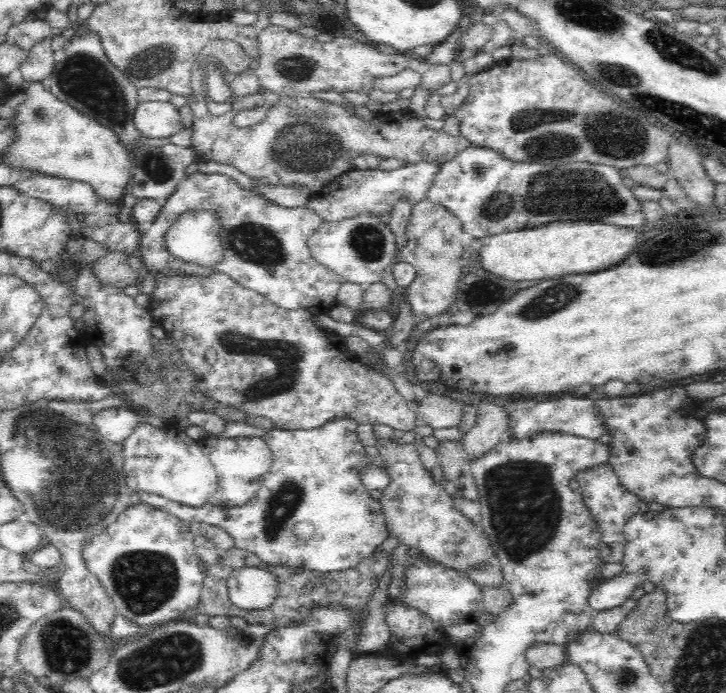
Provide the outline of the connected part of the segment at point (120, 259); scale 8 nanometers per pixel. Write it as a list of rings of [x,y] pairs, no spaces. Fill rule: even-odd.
[[[110,250],[100,257],[91,267],[92,275],[104,286],[124,289],[138,282],[138,271],[134,271],[127,263],[124,253]]]

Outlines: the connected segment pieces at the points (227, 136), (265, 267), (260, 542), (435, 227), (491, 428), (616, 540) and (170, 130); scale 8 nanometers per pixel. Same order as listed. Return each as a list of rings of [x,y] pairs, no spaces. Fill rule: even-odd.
[[[214,39],[206,43],[195,58],[190,75],[191,93],[187,99],[191,106],[193,129],[191,138],[191,148],[200,160],[212,161],[218,164],[233,166],[253,182],[266,186],[293,186],[294,188],[307,188],[317,191],[324,188],[330,181],[338,178],[341,174],[355,169],[355,159],[362,155],[372,155],[379,159],[397,158],[400,162],[417,163],[431,162],[432,164],[442,164],[458,156],[465,148],[471,144],[458,135],[449,135],[443,129],[432,130],[426,127],[420,118],[411,114],[408,110],[400,110],[386,115],[376,114],[370,121],[361,121],[353,112],[346,111],[340,105],[329,104],[322,99],[313,96],[303,96],[298,98],[281,97],[277,105],[270,106],[266,116],[255,126],[250,128],[238,128],[234,125],[234,116],[242,110],[254,110],[263,104],[263,92],[256,92],[245,97],[233,99],[233,107],[222,116],[213,116],[206,109],[202,88],[202,78],[200,70],[201,64],[215,66],[217,70],[228,73],[240,74],[254,66],[250,55],[244,51],[242,45],[235,40]]]
[[[196,172],[184,181],[162,206],[158,218],[142,234],[139,244],[143,268],[156,274],[158,270],[175,268],[193,276],[208,276],[222,272],[235,283],[264,296],[269,302],[286,310],[307,309],[328,313],[337,303],[337,293],[344,283],[332,270],[316,263],[310,255],[308,239],[320,228],[322,219],[305,206],[282,208],[270,204],[261,196],[244,190],[222,174]],[[209,210],[219,224],[222,262],[201,266],[175,258],[166,247],[166,234],[186,212]]]
[[[338,418],[338,420],[332,420],[328,422],[324,427],[316,428],[314,430],[278,430],[275,427],[271,430],[264,430],[258,427],[254,427],[254,430],[246,424],[228,424],[225,431],[217,436],[228,437],[228,438],[242,438],[242,437],[252,437],[258,436],[264,439],[271,450],[272,462],[270,468],[266,471],[266,474],[261,478],[260,488],[246,504],[242,506],[235,506],[232,509],[224,509],[222,507],[213,505],[208,502],[204,506],[194,508],[193,506],[186,506],[177,502],[170,502],[166,498],[162,498],[162,510],[166,510],[168,514],[174,515],[179,518],[183,523],[187,524],[209,524],[216,528],[220,528],[227,532],[234,541],[234,547],[239,550],[246,550],[257,556],[262,564],[267,564],[268,566],[289,566],[290,568],[301,568],[308,571],[314,572],[332,572],[341,571],[345,568],[352,568],[355,564],[358,564],[363,558],[372,555],[376,547],[381,545],[383,541],[388,538],[384,517],[381,511],[381,506],[376,499],[373,499],[368,495],[368,490],[362,482],[360,481],[360,469],[362,464],[370,459],[370,456],[364,451],[363,444],[358,440],[357,434],[355,433],[355,428],[358,426],[355,422],[348,420],[347,418]]]
[[[424,199],[411,209],[410,222],[406,228],[408,240],[398,256],[401,262],[416,268],[415,282],[404,291],[414,316],[417,321],[421,321],[444,312],[455,301],[456,286],[462,276],[460,263],[466,247],[462,246],[462,223],[446,207]]]
[[[494,401],[482,402],[476,407],[475,424],[474,426],[460,438],[461,444],[466,447],[469,452],[470,461],[473,458],[482,456],[488,449],[491,449],[495,444],[498,444],[503,438],[510,433],[510,414],[502,408],[501,403]]]
[[[608,464],[582,471],[577,474],[575,479],[578,481],[578,492],[582,496],[584,506],[597,526],[596,553],[598,553],[598,558],[604,563],[619,563],[624,554],[623,524],[634,514],[645,511],[646,504],[640,501],[640,497],[627,491],[621,485]]]
[[[168,101],[139,103],[133,121],[144,138],[168,138],[178,134],[186,124]]]

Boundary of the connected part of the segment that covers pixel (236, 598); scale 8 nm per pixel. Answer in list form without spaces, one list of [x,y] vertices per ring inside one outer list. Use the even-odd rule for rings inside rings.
[[[263,568],[231,571],[227,578],[229,599],[239,609],[258,610],[270,606],[277,593],[277,580]]]

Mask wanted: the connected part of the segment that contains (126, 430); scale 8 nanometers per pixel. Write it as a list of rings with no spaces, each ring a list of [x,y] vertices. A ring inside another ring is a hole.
[[[126,404],[118,409],[106,408],[98,411],[92,422],[97,433],[105,440],[121,444],[140,424],[137,416],[133,408]]]

